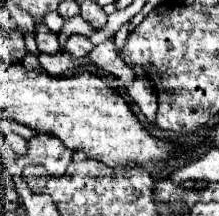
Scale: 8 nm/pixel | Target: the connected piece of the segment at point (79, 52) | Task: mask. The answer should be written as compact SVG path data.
M71 34L63 46L63 52L67 52L71 58L81 58L81 56L87 56L91 52L93 44L87 36L83 34Z

